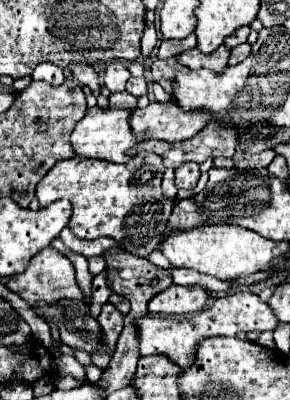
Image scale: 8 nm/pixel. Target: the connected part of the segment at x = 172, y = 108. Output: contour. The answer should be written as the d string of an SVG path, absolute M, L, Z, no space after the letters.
M153 101L145 109L135 109L131 115L131 129L135 133L149 131L149 139L185 141L197 135L211 121L211 113L187 113L179 109L177 101Z

